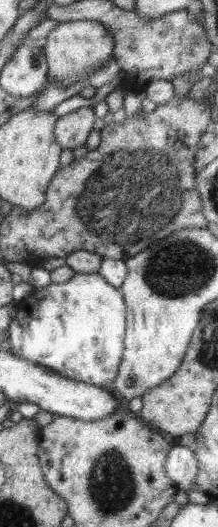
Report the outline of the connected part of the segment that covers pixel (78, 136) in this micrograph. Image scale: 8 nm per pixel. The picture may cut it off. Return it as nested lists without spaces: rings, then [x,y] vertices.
[[[82,107],[59,117],[54,125],[56,143],[68,152],[82,147],[94,130],[96,119],[92,107]]]

